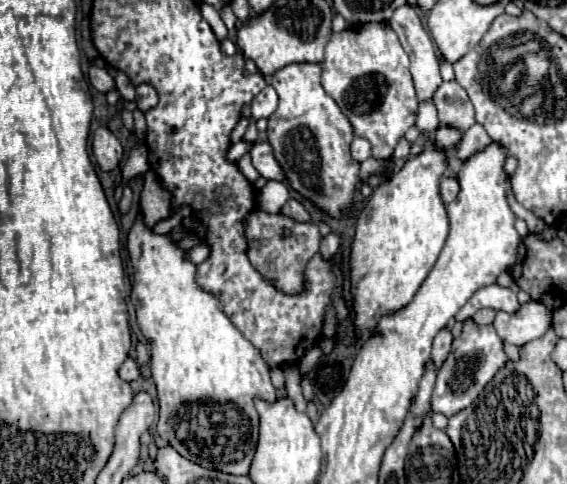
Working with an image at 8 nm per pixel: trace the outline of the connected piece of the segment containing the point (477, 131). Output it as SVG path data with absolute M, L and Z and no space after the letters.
M474 124L472 128L468 128L464 132L464 140L460 142L460 148L456 150L456 156L460 160L466 160L468 156L476 154L480 148L488 146L492 142L492 138L484 132L484 126L482 124Z

